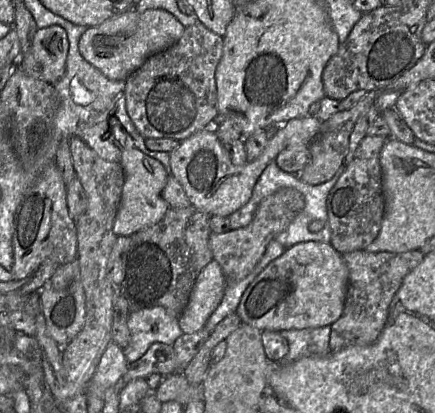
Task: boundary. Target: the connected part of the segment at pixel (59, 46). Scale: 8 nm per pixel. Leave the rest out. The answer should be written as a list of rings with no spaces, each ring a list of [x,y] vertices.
[[[51,25],[38,28],[32,42],[31,53],[38,64],[37,79],[54,85],[64,75],[69,42],[66,31]]]

